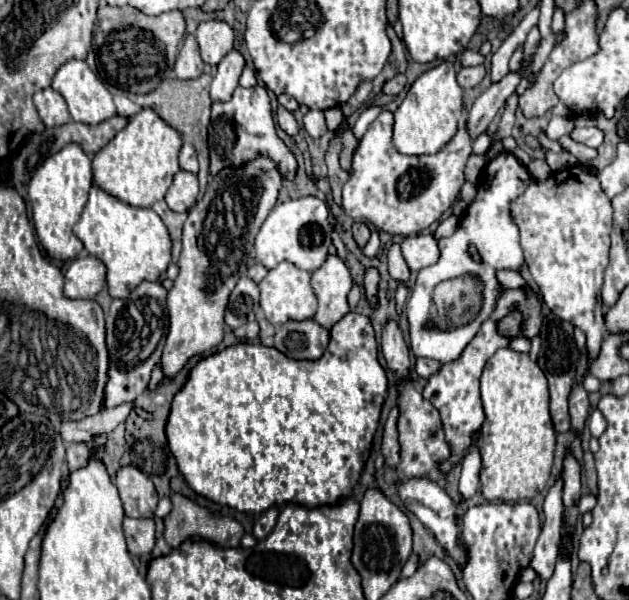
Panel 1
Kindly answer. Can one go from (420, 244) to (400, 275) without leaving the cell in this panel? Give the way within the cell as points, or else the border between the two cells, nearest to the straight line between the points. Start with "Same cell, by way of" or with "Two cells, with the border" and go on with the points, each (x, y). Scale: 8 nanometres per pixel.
Two cells, with the border (400, 244), (402, 255), (404, 256), (407, 266), (410, 268), (410, 271), (413, 274)

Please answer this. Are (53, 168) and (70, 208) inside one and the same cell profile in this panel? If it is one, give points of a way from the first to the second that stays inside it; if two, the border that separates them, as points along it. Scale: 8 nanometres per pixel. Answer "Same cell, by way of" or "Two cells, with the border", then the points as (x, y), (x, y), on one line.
Same cell, by way of (70, 207)

